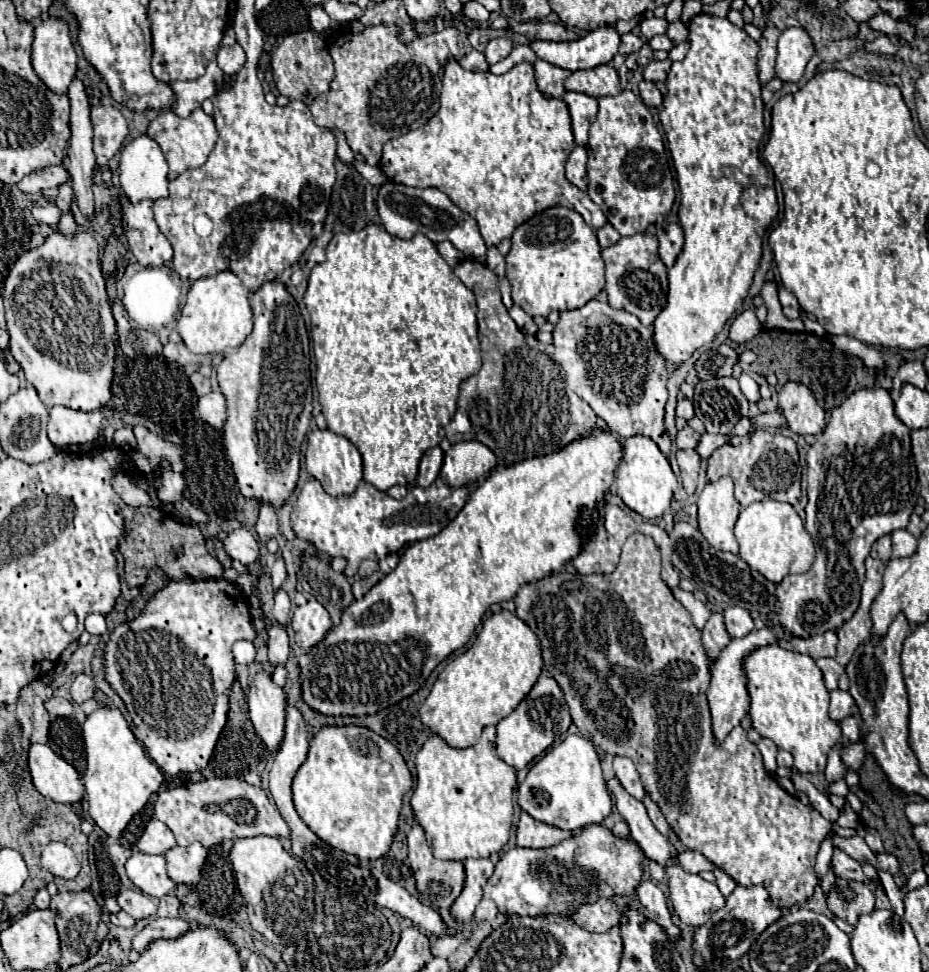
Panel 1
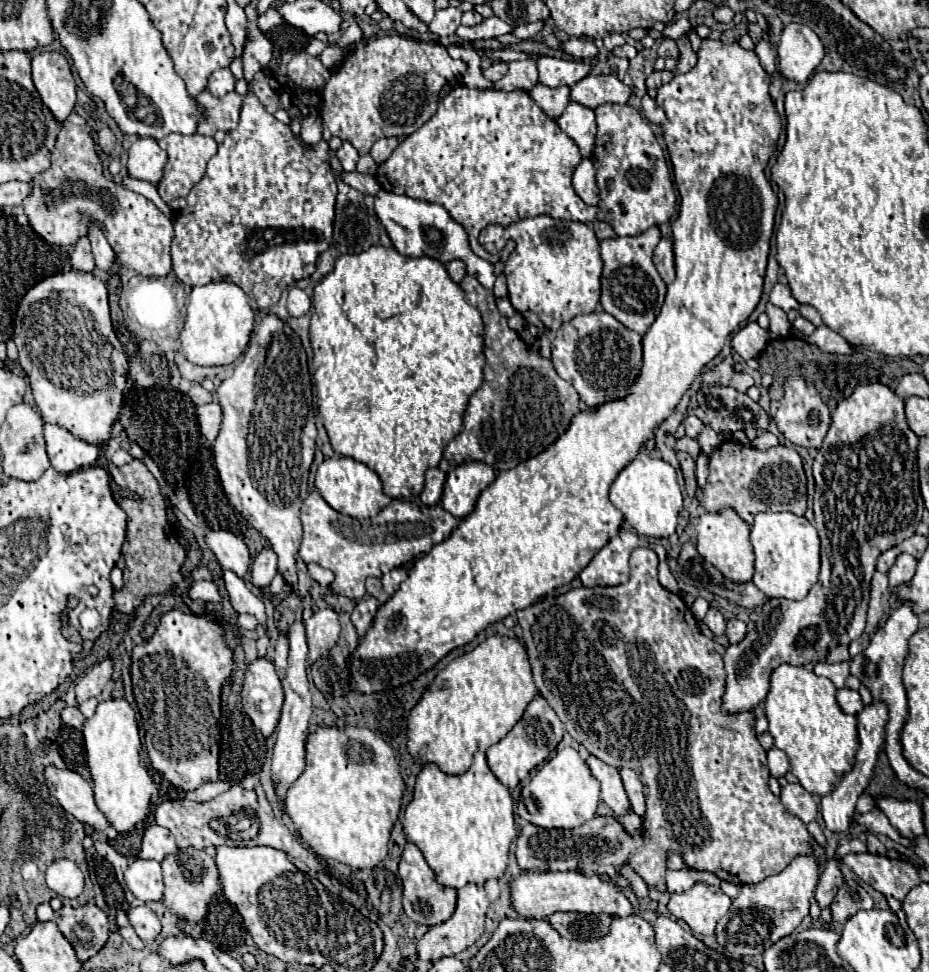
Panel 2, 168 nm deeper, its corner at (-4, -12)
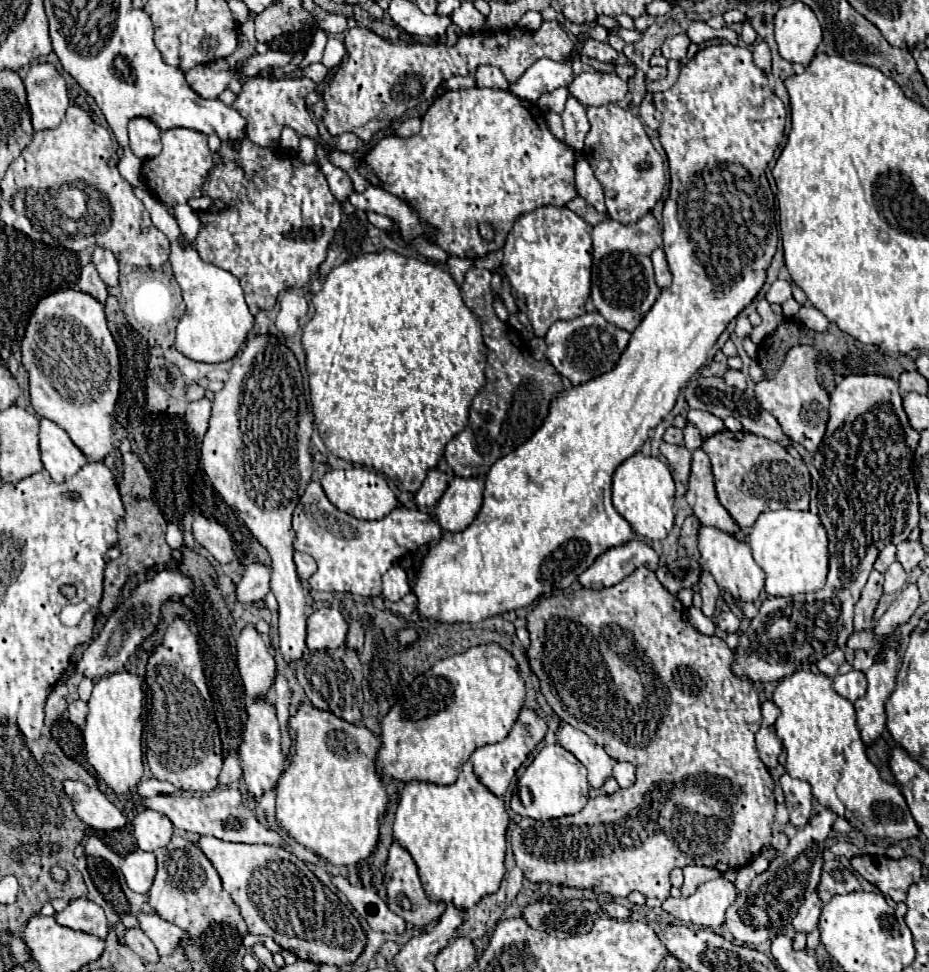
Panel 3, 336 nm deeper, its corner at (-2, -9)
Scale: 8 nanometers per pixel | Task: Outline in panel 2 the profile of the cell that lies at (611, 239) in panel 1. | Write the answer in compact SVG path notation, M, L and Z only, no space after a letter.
M595 220L595 222L593 222L593 230L595 230L595 234L597 234L597 238L599 238L599 240L605 240L605 238L615 238L613 228L611 228L609 224L605 224L603 220Z

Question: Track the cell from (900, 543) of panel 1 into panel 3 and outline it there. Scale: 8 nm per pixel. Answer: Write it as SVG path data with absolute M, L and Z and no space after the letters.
M899 561L891 563L889 569L885 571L883 591L885 593L895 593L895 591L901 591L905 585L907 585L907 571L903 569L903 565Z

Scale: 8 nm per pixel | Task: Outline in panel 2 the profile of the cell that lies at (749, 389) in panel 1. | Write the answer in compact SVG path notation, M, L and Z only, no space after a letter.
M735 372L729 384L731 384L735 390L739 390L739 392L747 392L747 388L753 386L753 378L751 378L747 372Z

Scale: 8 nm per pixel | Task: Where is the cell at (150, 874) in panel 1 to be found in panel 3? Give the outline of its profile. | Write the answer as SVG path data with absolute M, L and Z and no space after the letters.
M133 851L125 857L123 865L121 865L123 877L129 885L131 891L135 893L149 893L153 879L155 879L155 871L157 871L157 863L155 863L155 855L147 853L147 851Z

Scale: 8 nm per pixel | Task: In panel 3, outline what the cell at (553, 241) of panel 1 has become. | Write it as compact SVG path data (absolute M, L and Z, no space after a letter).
M543 205L515 221L505 249L503 249L503 271L511 283L513 299L519 311L527 313L535 335L545 337L549 327L559 319L571 319L585 313L585 301L591 295L591 263L593 263L593 247L591 247L591 225L575 215L567 207Z

